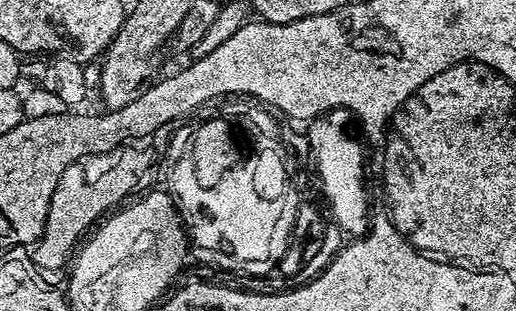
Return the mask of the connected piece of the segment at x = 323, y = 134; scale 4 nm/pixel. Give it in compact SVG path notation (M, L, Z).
M329 110L312 119L308 126L307 137L311 158L315 163L315 174L319 186L321 182L325 189L328 209L335 216L337 229L342 235L350 234L350 239L360 240L371 229L371 205L369 206L369 198L365 195L365 186L361 183L361 177L365 174L365 154L361 151L362 139L355 119L347 110Z

